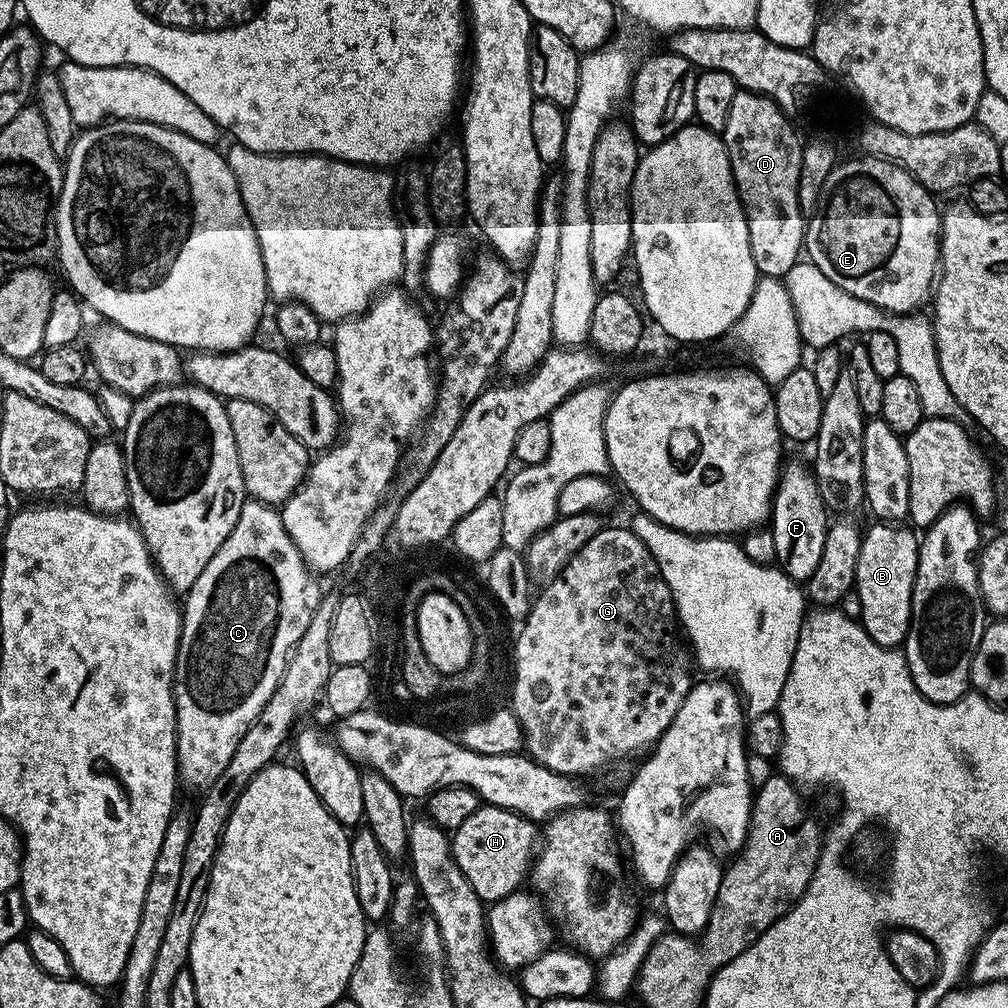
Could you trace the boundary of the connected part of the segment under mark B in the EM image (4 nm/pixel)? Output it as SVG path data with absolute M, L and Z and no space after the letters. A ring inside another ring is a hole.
M876 522L860 537L855 592L862 602L860 623L883 648L900 648L912 620L912 591L918 570L920 540L911 527L896 522Z

